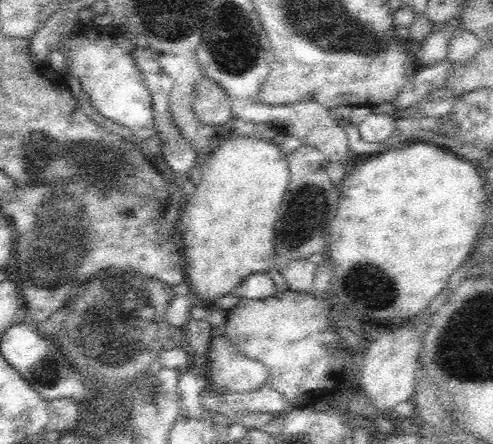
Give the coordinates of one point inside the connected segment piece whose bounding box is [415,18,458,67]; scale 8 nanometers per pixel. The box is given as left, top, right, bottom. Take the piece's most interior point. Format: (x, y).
(434, 48)

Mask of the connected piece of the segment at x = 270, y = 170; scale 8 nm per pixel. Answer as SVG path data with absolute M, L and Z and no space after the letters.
M251 133L248 136L250 138L230 138L209 151L208 158L202 166L198 166L201 169L201 179L198 186L195 186L193 196L185 199L184 206L180 208L177 231L181 233L184 271L192 290L191 295L198 303L214 302L230 295L248 276L274 268L274 224L278 216L276 212L288 190L288 159L280 145L271 140L253 137Z

